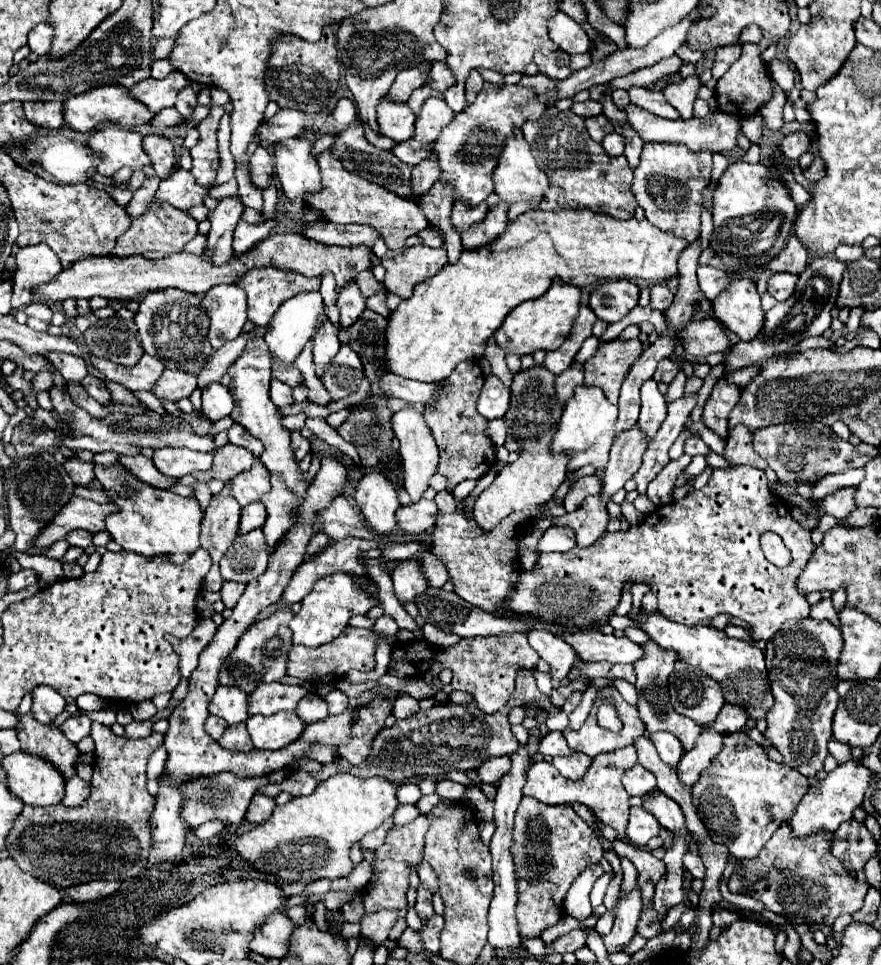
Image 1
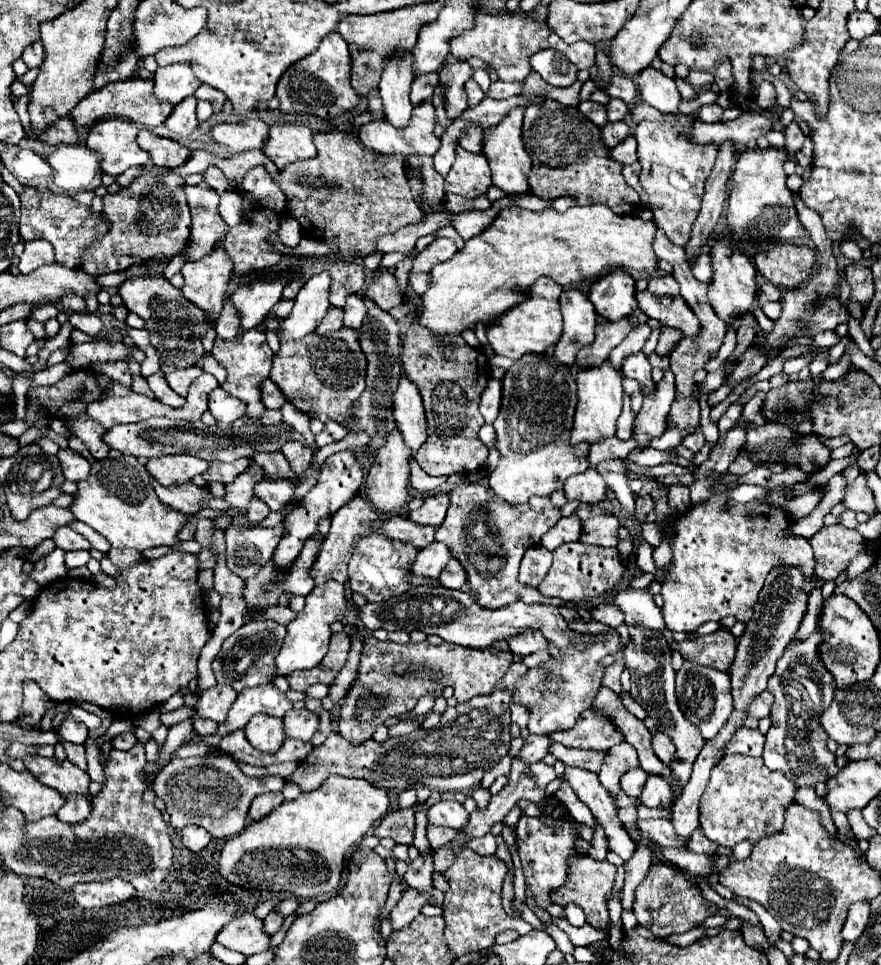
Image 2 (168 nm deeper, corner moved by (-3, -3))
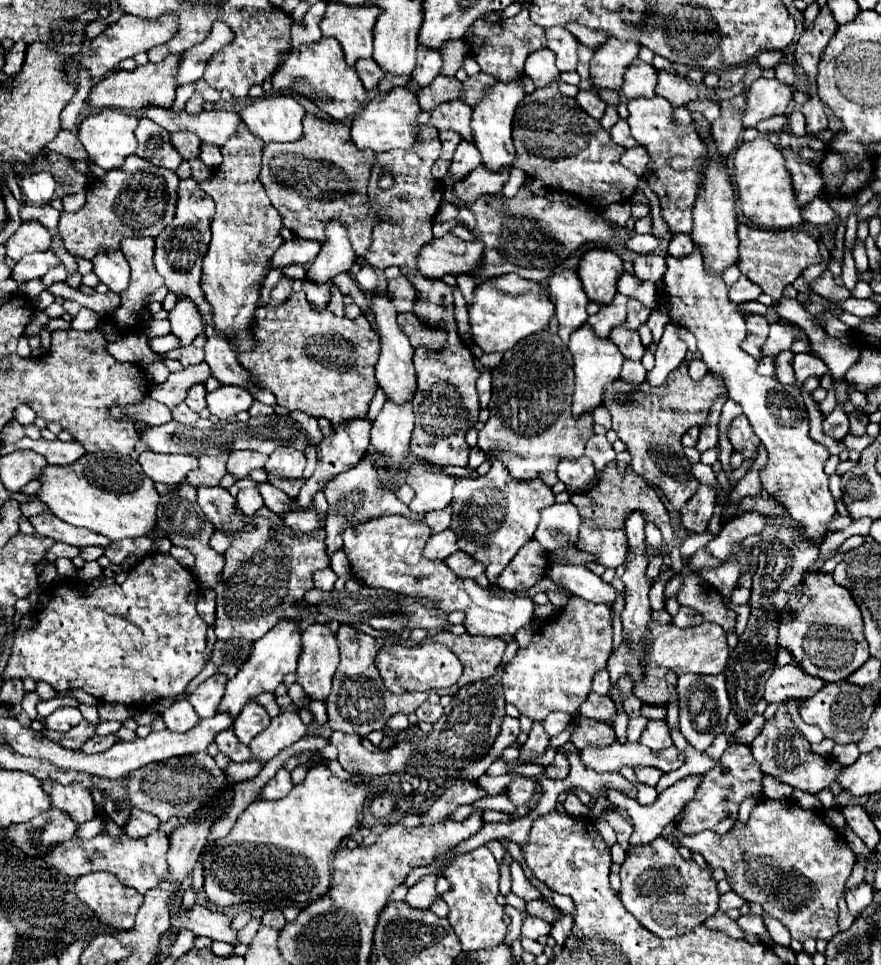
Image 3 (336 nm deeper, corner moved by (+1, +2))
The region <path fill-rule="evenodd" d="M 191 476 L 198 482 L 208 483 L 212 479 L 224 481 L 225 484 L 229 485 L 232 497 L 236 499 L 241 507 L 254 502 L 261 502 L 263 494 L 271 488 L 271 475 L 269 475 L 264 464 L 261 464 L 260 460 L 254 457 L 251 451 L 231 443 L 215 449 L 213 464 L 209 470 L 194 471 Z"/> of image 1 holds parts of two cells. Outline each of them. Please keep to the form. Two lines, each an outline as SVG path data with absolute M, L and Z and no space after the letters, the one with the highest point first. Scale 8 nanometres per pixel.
M228 443L213 452L213 464L209 470L194 471L191 473L198 482L208 483L209 480L218 479L225 484L241 472L247 472L257 457L246 448Z
M257 458L252 468L234 476L227 482L227 485L229 485L232 497L241 507L244 507L254 502L261 502L263 494L271 488L270 480L271 475Z

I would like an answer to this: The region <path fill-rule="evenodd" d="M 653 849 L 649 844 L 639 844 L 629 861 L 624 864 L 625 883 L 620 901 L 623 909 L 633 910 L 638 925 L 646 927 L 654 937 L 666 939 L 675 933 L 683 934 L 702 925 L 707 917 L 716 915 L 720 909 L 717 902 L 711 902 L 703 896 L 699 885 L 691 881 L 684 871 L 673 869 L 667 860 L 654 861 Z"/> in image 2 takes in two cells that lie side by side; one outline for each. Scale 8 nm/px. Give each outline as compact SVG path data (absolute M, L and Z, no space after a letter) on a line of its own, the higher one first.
M639 844L631 859L625 862L625 883L622 887L622 897L620 898L623 909L632 909L635 889L645 879L647 872L650 871L654 858L653 849L649 847L649 844Z
M658 860L651 864L650 871L634 892L633 913L638 925L646 927L654 937L666 939L675 933L683 934L694 927L702 925L707 917L716 915L720 909L717 902L711 902L703 896L695 881L684 871L673 869L667 860Z

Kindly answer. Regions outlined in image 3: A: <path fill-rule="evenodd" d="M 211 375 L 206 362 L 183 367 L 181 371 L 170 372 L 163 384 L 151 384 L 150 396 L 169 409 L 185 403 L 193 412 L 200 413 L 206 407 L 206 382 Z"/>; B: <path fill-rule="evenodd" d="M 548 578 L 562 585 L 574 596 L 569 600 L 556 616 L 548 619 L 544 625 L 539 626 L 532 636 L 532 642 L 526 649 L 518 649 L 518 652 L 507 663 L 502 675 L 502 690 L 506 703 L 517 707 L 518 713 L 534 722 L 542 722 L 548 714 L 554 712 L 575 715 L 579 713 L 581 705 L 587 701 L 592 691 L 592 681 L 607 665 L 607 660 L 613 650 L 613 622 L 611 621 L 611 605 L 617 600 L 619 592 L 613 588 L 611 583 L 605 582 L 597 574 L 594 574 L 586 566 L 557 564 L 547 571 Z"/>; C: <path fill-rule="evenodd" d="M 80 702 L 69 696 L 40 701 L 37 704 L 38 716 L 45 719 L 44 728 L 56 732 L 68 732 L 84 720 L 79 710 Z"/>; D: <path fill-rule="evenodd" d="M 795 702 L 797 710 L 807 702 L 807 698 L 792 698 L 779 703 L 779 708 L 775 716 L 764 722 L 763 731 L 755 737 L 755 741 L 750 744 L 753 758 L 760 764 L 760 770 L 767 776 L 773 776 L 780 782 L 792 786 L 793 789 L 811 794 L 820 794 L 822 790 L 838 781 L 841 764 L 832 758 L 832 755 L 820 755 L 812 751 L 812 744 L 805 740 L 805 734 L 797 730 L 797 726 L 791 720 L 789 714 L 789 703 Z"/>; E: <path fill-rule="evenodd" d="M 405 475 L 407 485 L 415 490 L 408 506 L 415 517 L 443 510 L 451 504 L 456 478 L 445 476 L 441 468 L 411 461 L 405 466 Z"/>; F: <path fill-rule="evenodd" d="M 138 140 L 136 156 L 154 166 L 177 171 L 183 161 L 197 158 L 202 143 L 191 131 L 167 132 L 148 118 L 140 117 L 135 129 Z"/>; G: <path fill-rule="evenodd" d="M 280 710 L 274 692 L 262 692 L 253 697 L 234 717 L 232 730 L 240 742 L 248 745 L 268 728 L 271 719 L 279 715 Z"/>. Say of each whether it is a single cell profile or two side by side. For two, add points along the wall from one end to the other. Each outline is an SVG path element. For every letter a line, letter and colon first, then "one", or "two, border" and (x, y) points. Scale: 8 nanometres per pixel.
A: two, border (203, 383), (196, 382), (186, 392), (184, 402)
B: two, border (573, 596), (583, 597), (588, 601), (602, 603), (610, 607)
C: two, border (77, 707), (58, 707), (44, 718)
D: one
E: one
F: two, border (170, 133), (170, 141), (184, 160)
G: two, border (251, 701), (260, 704), (271, 718)

